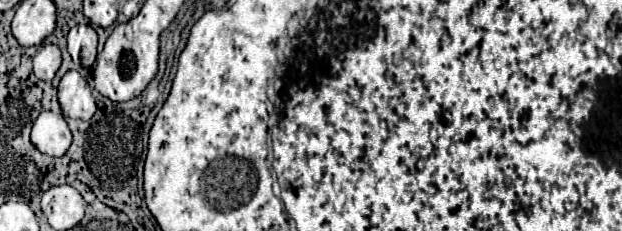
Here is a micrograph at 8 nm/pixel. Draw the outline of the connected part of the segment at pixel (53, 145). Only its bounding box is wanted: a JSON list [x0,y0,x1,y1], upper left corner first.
[31,111,71,157]

